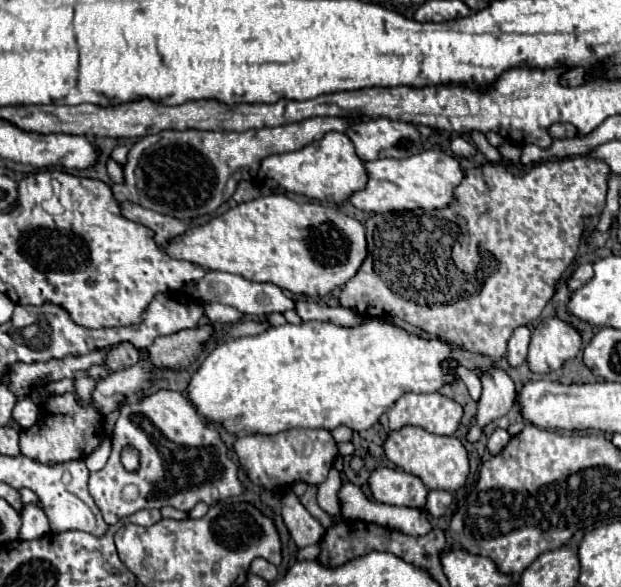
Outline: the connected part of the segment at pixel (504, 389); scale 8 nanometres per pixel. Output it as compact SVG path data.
M493 365L493 367L481 367L481 399L477 409L477 423L471 427L467 439L477 441L483 435L483 429L487 423L491 423L497 417L507 415L507 411L515 403L515 385L505 369Z

